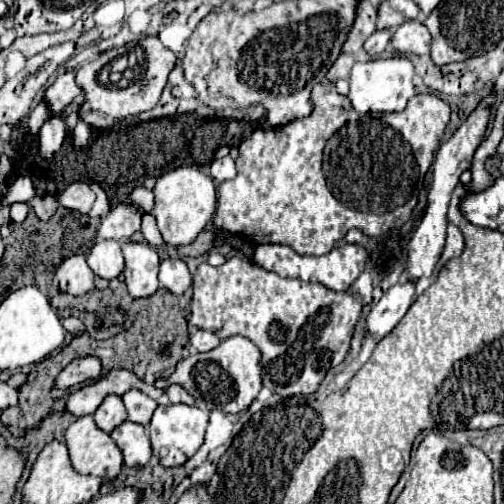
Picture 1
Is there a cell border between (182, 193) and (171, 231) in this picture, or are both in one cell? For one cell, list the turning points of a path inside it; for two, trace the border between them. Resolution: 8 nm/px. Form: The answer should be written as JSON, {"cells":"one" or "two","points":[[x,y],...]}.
{"cells":"one","points":[[181,212]]}

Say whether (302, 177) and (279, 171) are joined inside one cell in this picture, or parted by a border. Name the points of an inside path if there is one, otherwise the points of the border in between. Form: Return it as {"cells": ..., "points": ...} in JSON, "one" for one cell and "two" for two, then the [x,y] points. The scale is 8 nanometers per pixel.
{"cells":"one","points":[[287,183]]}

